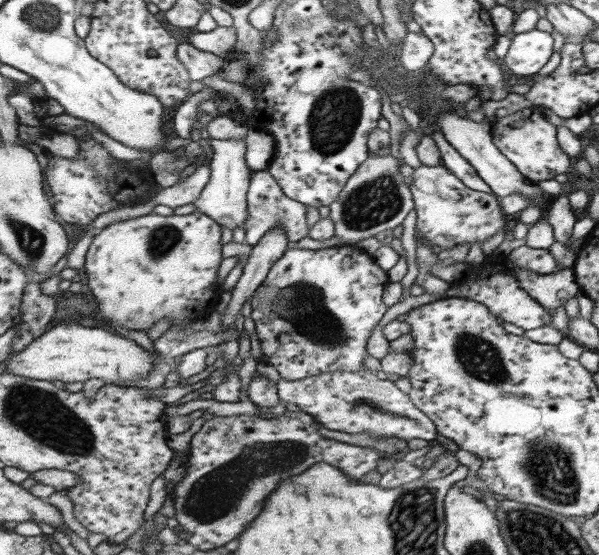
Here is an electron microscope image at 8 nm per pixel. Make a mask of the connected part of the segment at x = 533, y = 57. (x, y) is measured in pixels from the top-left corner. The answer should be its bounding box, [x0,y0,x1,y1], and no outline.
[503,28,552,77]

